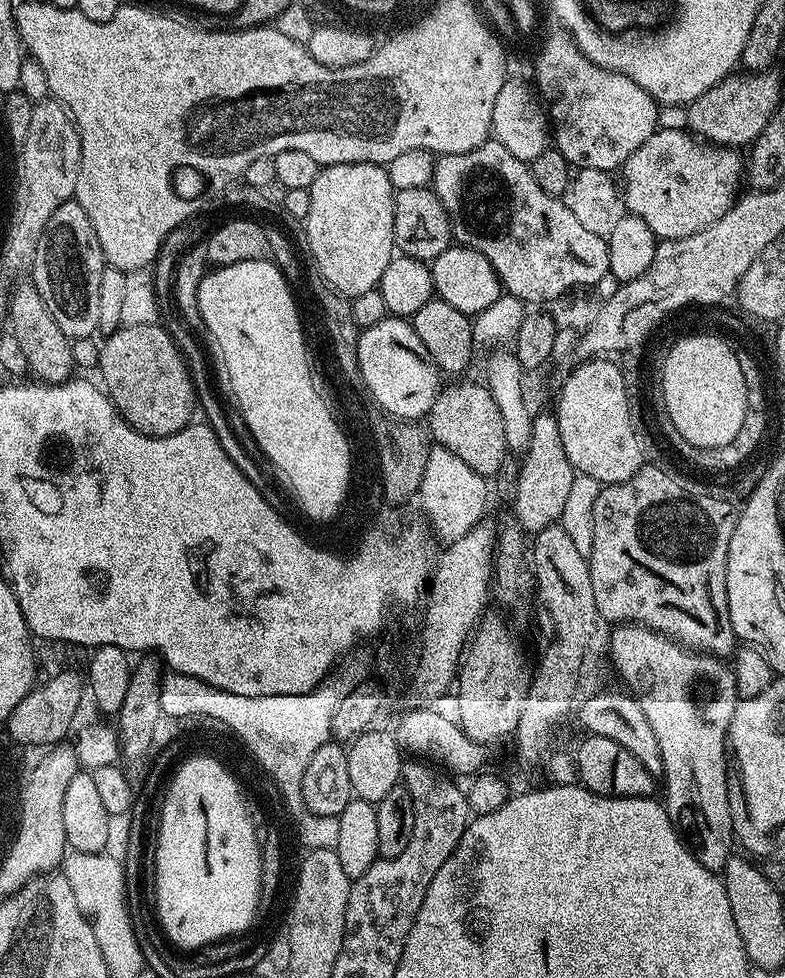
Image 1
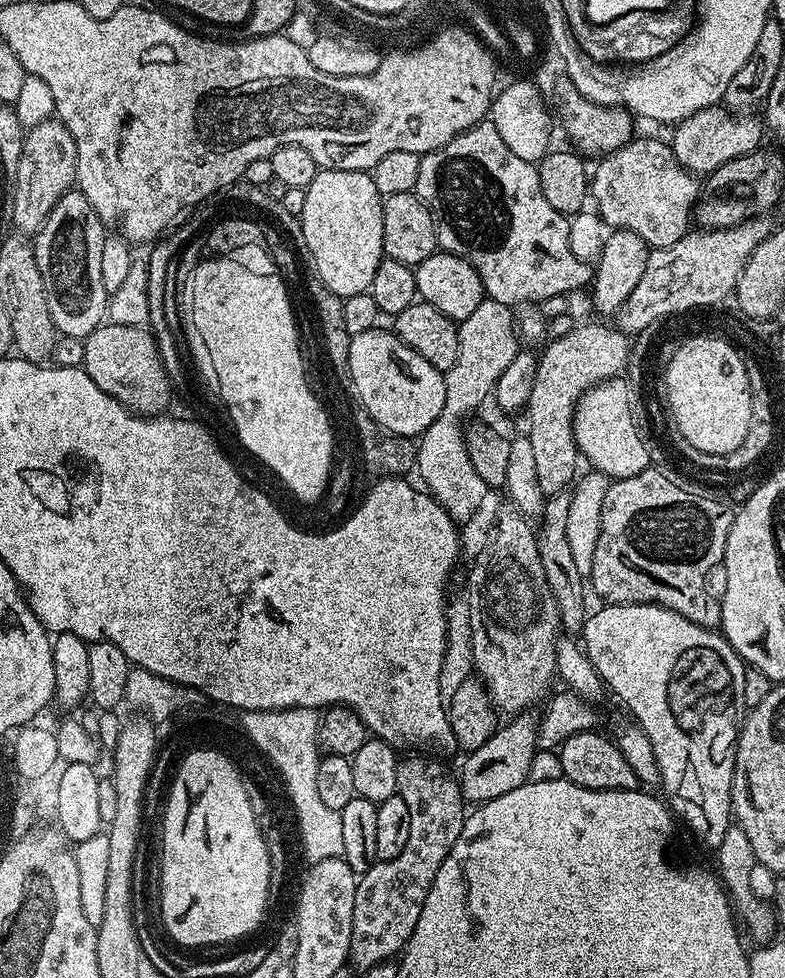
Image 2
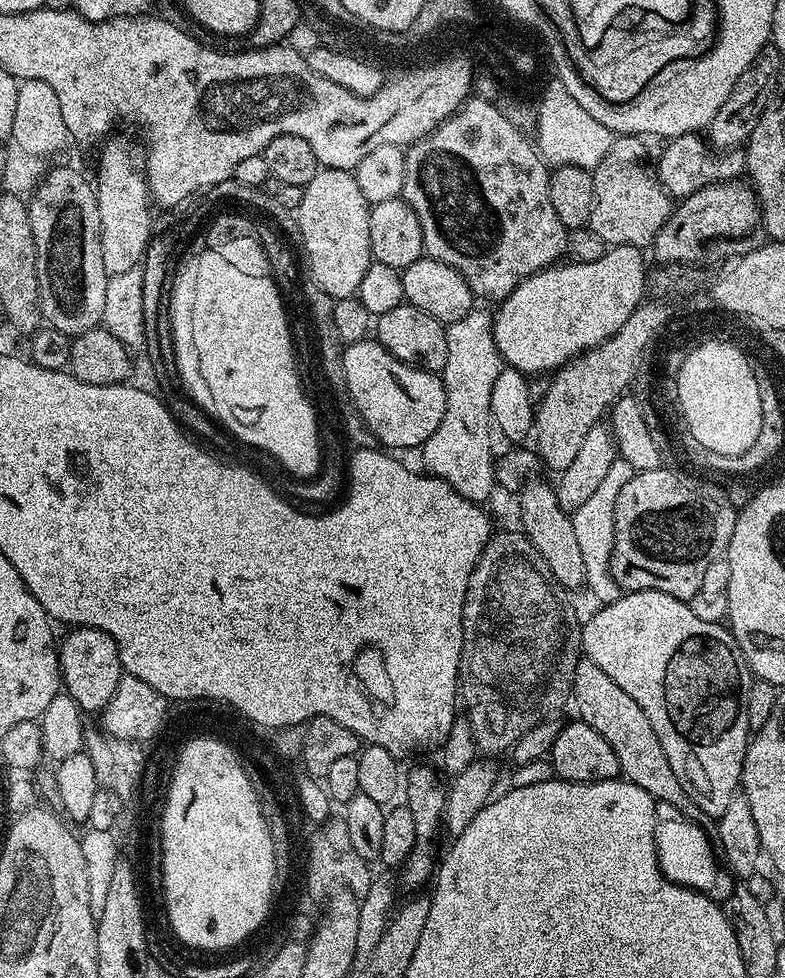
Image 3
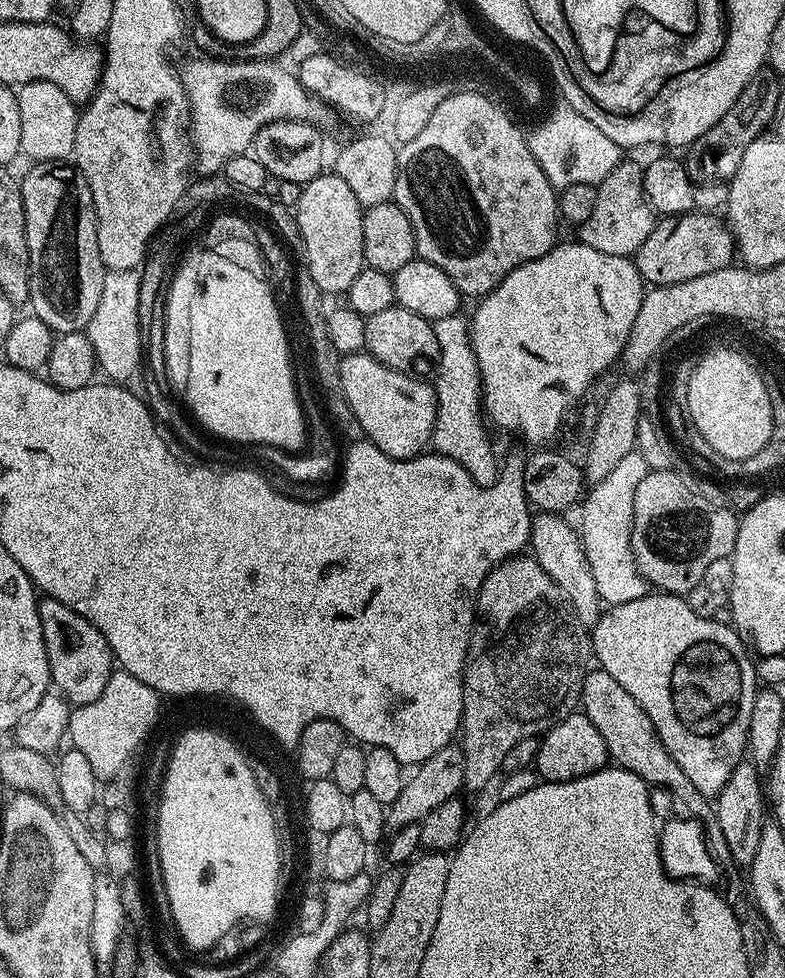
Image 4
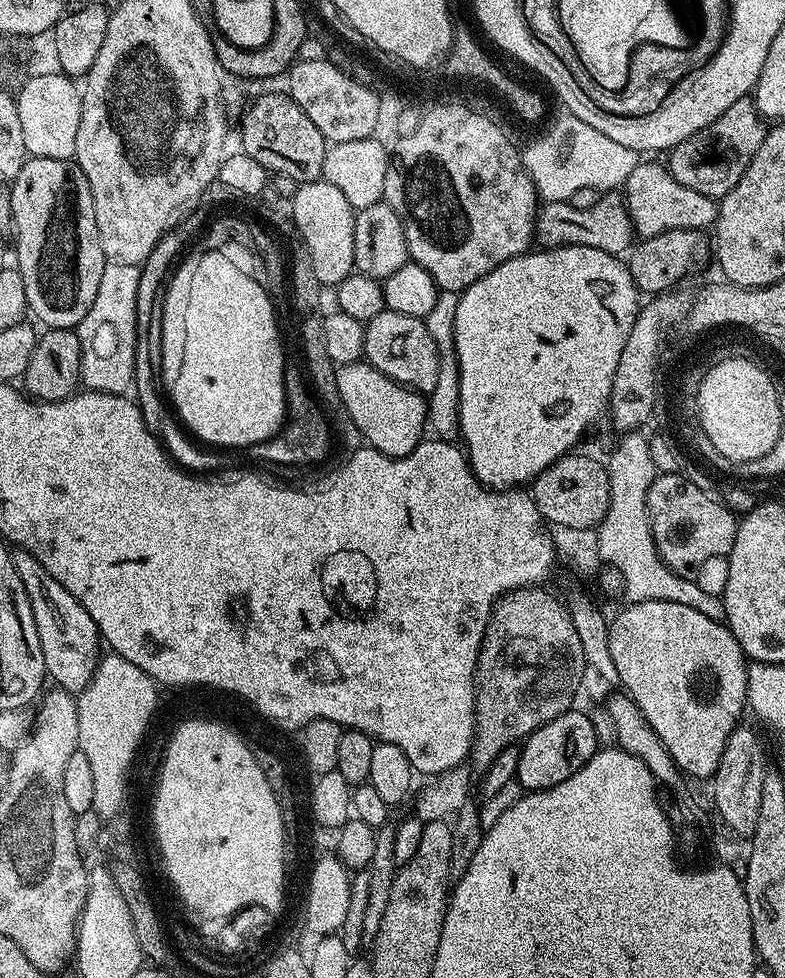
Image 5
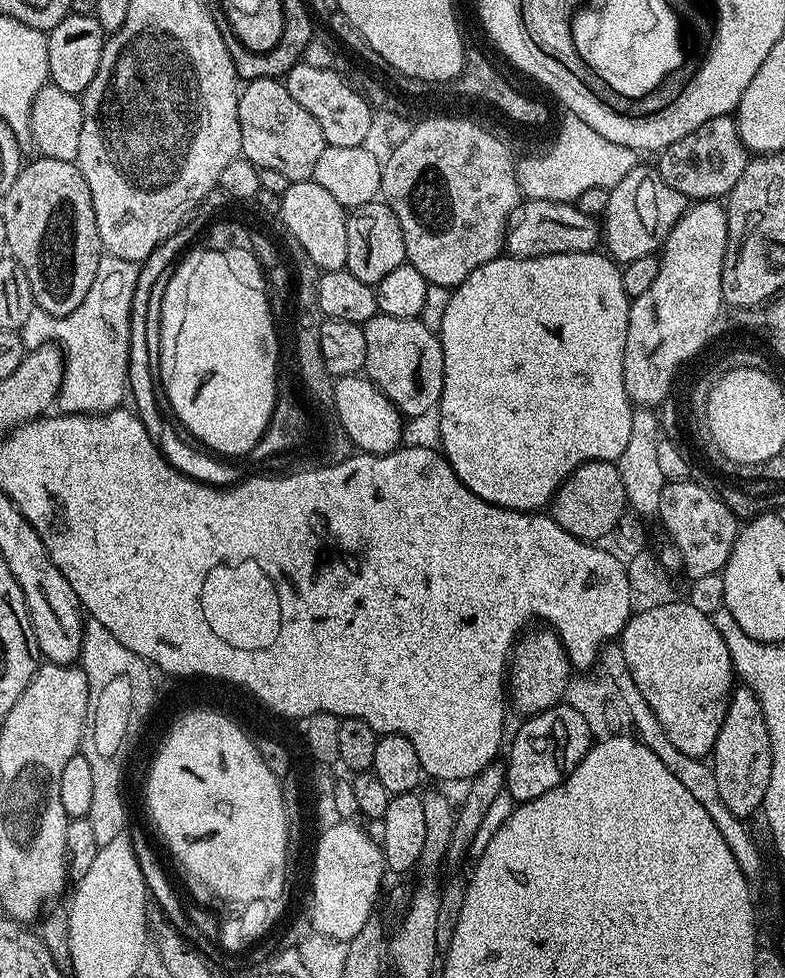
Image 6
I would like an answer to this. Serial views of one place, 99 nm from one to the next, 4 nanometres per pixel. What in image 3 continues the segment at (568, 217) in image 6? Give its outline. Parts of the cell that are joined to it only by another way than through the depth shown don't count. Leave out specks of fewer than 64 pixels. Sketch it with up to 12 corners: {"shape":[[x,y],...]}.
{"shape":[[617,135],[592,172],[588,228],[647,249],[674,207],[648,148]]}

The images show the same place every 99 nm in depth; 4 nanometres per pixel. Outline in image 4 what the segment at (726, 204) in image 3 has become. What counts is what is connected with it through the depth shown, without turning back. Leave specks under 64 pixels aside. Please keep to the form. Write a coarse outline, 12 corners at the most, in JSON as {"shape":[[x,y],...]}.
{"shape":[[710,212],[657,219],[634,254],[649,285],[690,282],[737,255]]}

